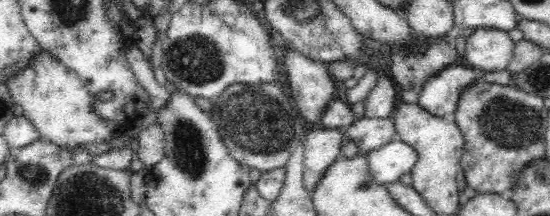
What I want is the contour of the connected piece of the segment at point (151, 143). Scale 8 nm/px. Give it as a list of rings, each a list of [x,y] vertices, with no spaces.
[[[155,122],[150,124],[146,129],[140,131],[134,146],[143,167],[150,170],[164,157],[165,135],[163,128]]]

